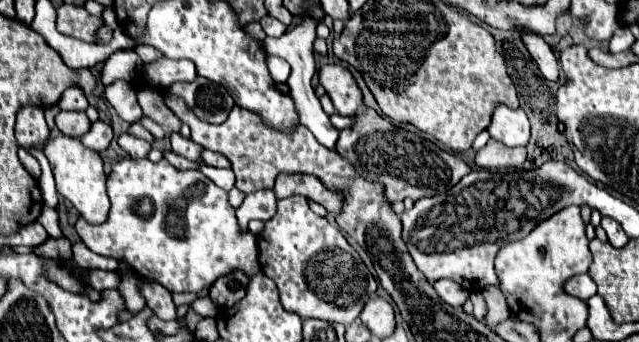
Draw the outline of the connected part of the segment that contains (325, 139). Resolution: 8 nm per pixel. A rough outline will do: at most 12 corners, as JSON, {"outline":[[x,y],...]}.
{"outline":[[316,19],[266,37],[266,55],[290,63],[286,85],[300,123],[334,149],[332,127],[310,85]]}

